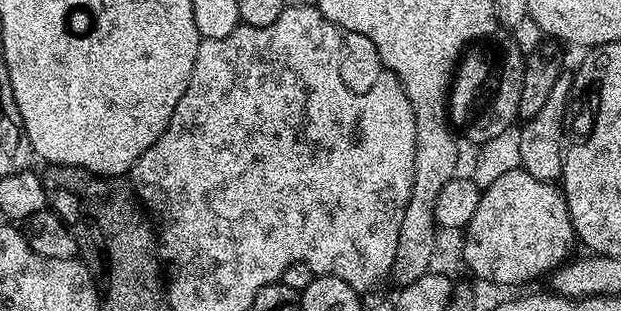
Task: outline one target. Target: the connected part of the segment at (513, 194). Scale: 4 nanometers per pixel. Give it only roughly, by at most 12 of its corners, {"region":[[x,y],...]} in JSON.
{"region":[[523,169],[483,188],[464,259],[528,283],[578,243],[563,190]]}

